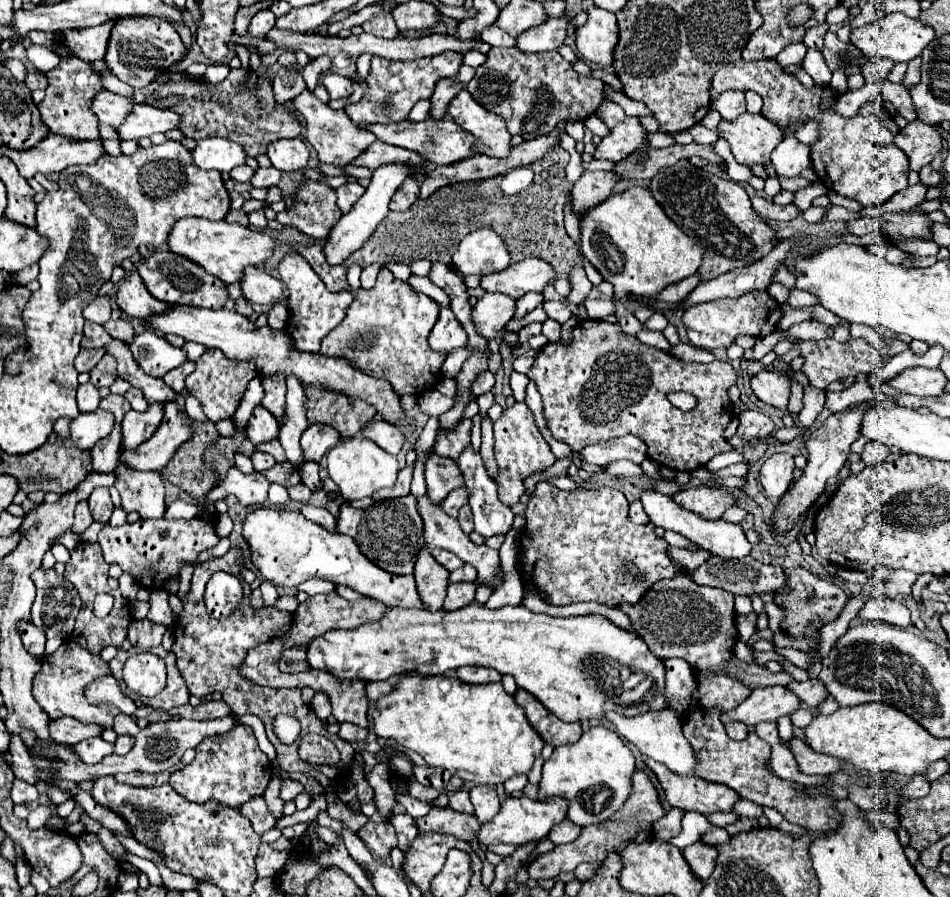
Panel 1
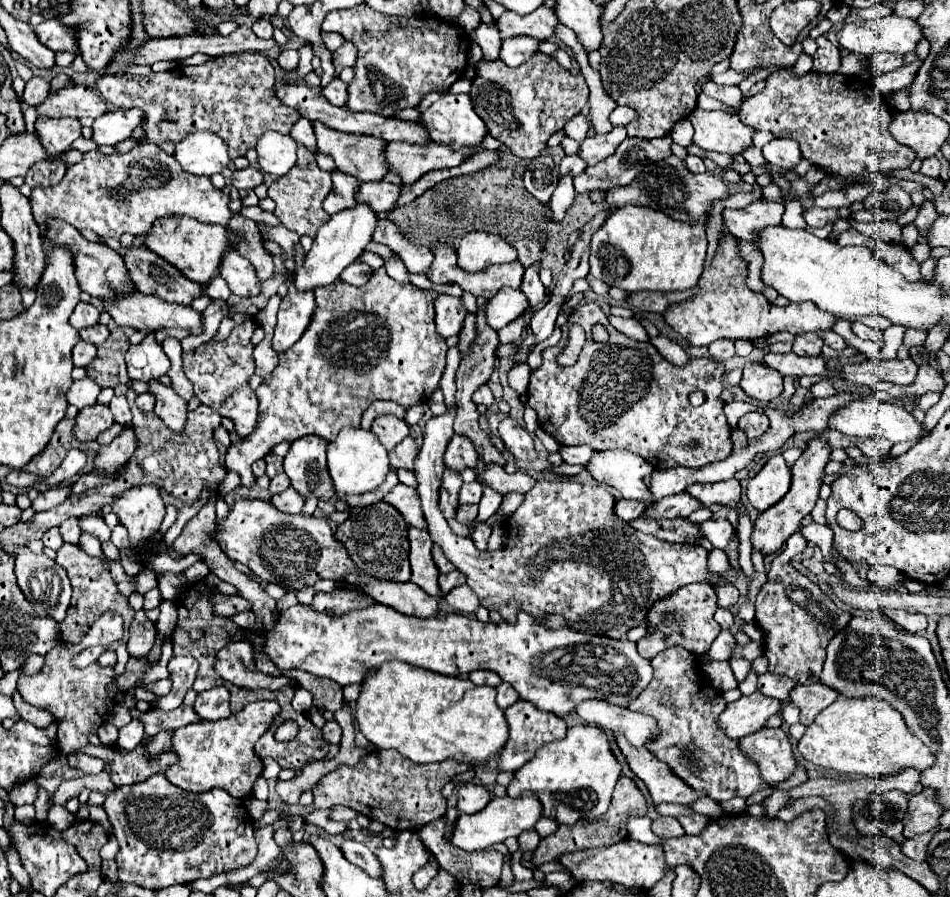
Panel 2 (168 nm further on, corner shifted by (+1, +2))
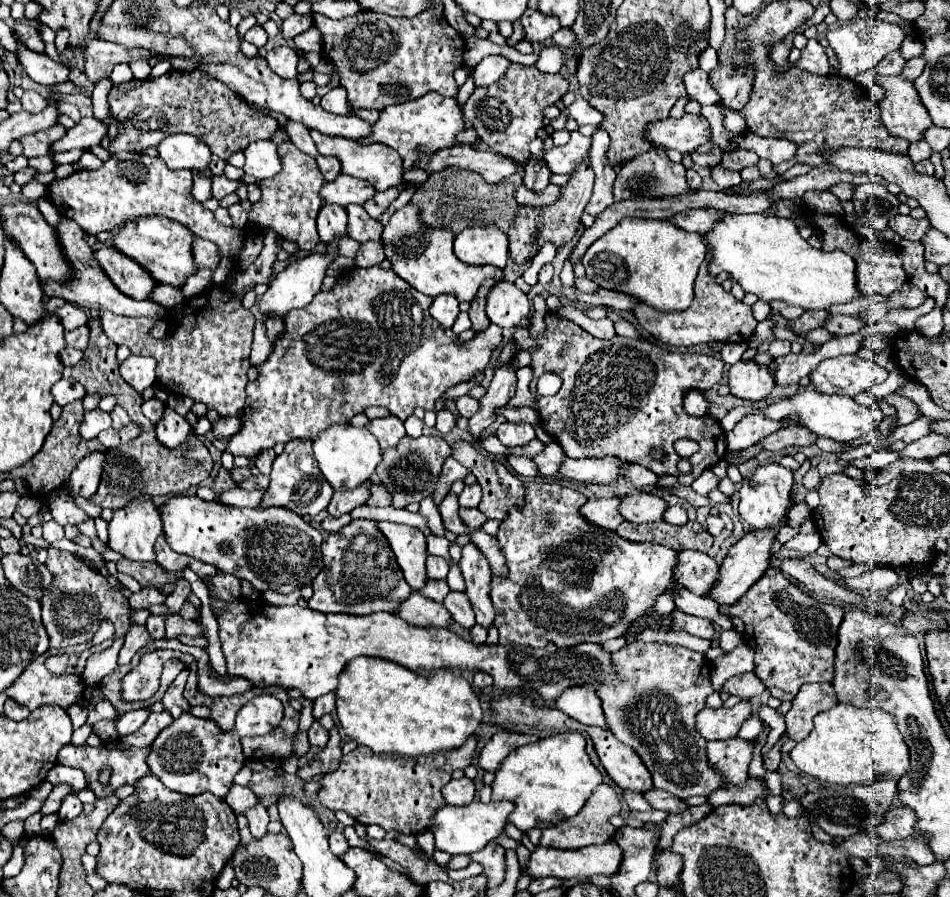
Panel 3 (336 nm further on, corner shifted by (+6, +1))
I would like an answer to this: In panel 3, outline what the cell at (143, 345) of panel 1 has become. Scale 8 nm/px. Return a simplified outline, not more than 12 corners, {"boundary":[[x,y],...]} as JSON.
{"boundary":[[130,356],[122,378],[142,394],[156,382],[156,360]]}

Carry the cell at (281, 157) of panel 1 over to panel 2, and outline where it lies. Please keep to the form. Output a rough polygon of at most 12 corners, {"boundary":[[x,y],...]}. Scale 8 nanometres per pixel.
{"boundary":[[291,135],[257,141],[261,171],[283,177],[297,159]]}

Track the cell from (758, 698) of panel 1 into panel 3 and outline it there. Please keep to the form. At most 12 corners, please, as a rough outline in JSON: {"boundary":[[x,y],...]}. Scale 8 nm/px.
{"boundary":[[750,702],[702,708],[696,730],[704,740],[728,740],[750,714]]}

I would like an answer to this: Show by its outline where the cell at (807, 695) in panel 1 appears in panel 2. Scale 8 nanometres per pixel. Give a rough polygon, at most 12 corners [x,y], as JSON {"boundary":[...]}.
{"boundary":[[759,675],[757,689],[783,705],[789,701],[795,681],[773,675]]}

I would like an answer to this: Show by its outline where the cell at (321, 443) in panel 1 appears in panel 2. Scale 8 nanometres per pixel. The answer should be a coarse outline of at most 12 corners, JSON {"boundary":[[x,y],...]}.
{"boundary":[[325,439],[291,443],[285,473],[303,499],[335,493]]}

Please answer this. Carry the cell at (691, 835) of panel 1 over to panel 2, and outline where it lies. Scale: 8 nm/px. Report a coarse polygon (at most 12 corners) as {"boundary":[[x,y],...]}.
{"boundary":[[649,817],[627,823],[629,837],[641,843],[665,843],[649,827]]}

